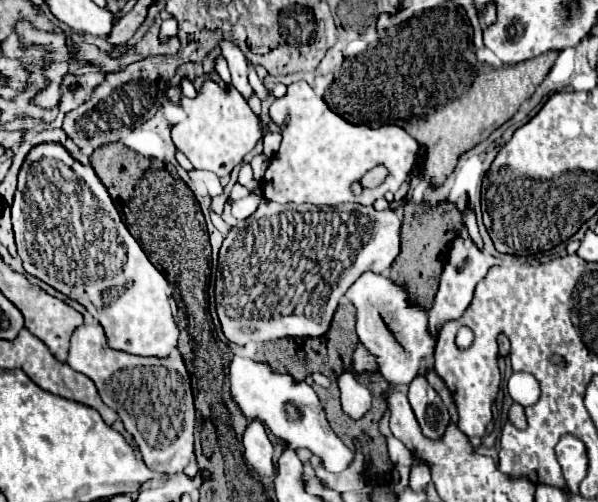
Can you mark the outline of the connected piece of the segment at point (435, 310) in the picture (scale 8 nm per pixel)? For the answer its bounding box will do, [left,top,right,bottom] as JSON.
[429,228,501,336]

